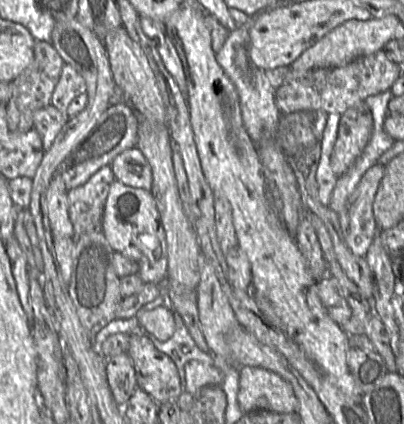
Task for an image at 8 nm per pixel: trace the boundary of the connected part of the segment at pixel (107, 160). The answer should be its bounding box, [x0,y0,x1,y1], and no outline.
[54,101,138,191]

